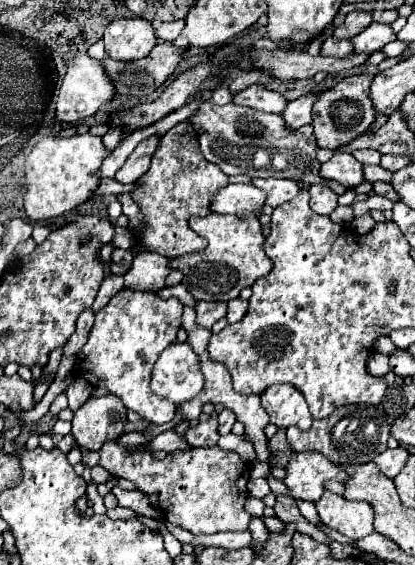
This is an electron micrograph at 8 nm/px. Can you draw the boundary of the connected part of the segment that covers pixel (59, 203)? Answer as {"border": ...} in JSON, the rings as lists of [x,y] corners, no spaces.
{"border":[[[73,135],[73,137],[45,137],[29,153],[25,163],[25,213],[31,221],[59,217],[77,205],[85,203],[99,187],[97,171],[103,159],[111,155],[101,143],[101,137]]]}

